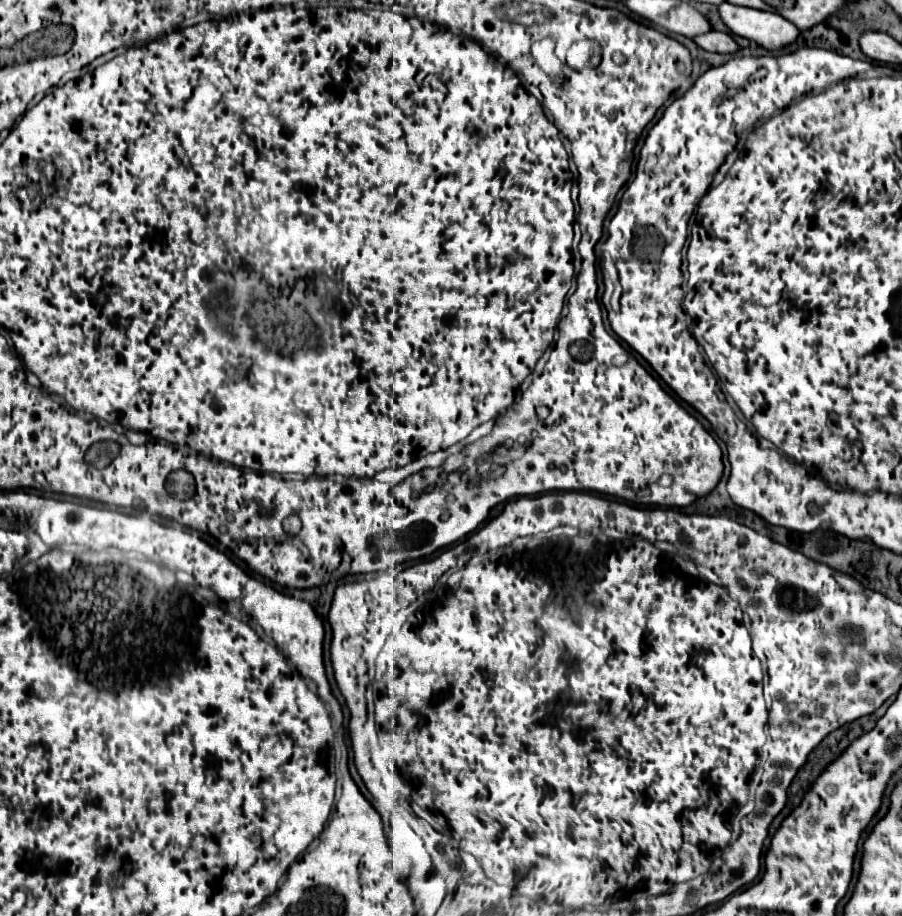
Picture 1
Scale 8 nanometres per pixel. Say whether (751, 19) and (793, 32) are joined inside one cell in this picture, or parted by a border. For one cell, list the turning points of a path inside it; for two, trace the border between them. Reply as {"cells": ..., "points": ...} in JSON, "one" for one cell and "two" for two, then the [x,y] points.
{"cells":"one","points":[[773,25]]}

